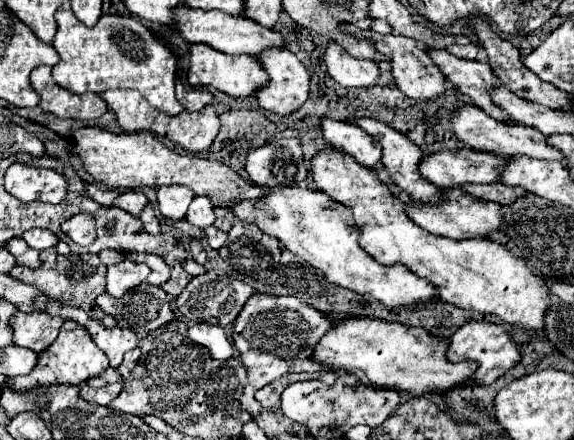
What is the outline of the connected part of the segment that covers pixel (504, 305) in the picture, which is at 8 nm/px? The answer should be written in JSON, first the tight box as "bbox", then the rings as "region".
{"bbox":[311,147,551,337],"region":[[[327,147],[319,151],[311,161],[311,171],[317,189],[351,207],[355,225],[361,231],[359,245],[379,263],[403,263],[417,277],[437,287],[443,301],[453,303],[459,309],[491,313],[513,327],[531,331],[537,337],[545,335],[545,315],[551,309],[549,287],[541,277],[527,269],[523,259],[517,259],[501,243],[487,237],[457,241],[427,233],[407,217],[403,209],[405,203],[397,199],[371,169],[361,167],[355,159],[337,149]]]}

